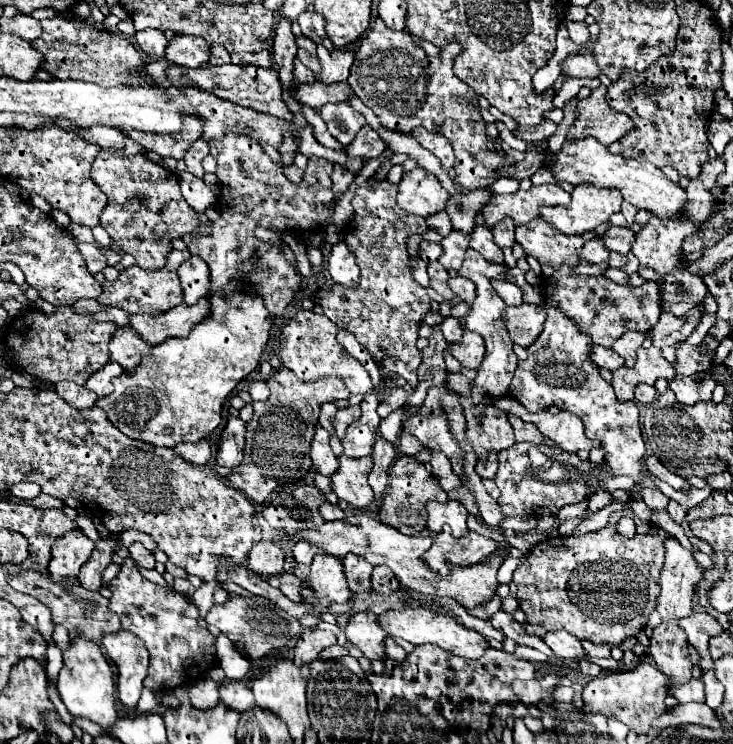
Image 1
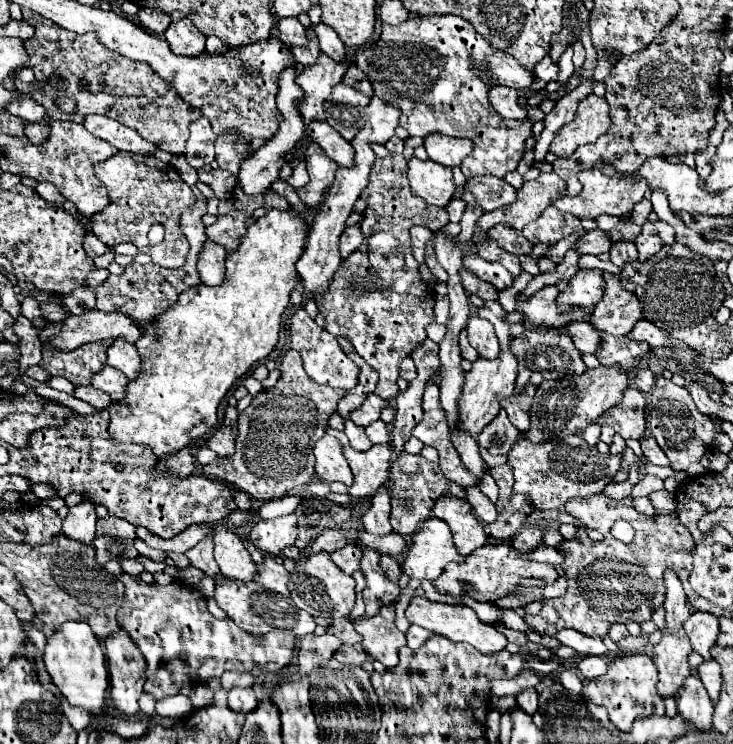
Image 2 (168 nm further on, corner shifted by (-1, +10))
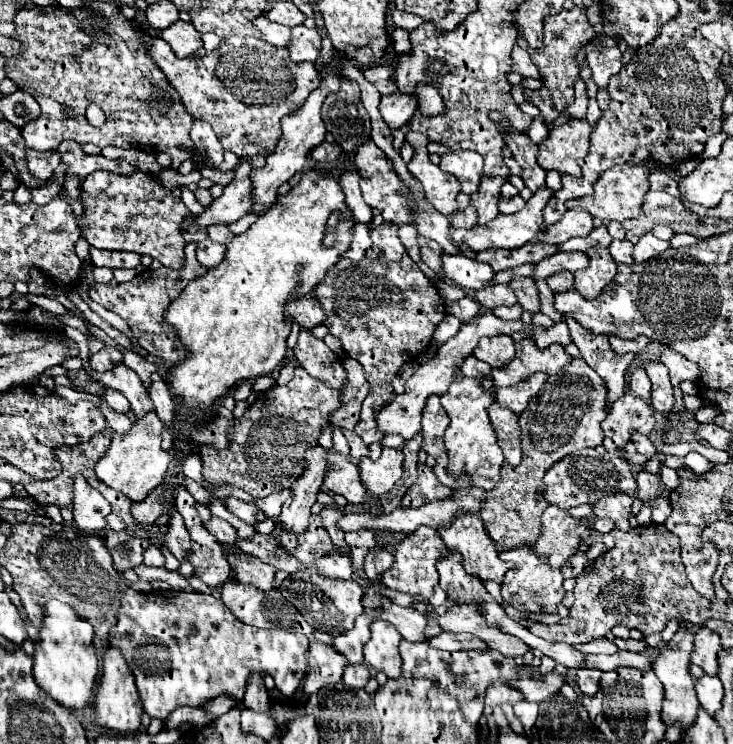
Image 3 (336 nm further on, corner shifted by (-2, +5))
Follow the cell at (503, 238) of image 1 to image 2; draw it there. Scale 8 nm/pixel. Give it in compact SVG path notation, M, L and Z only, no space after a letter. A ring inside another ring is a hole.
M504 224L494 226L494 228L488 232L488 238L496 240L496 244L498 244L500 248L504 248L506 252L516 254L516 256L530 254L532 248L534 248L534 246L522 236L522 232L514 230L514 228L508 228L508 226L504 226Z

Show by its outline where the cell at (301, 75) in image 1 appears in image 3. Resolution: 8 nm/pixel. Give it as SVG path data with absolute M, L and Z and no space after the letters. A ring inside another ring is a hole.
M305 25L293 27L293 45L287 47L293 61L317 61L321 55L321 35L317 29L307 29Z

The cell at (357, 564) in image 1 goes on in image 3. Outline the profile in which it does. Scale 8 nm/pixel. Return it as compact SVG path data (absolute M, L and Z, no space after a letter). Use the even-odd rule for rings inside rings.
M329 553L323 555L315 561L313 565L319 573L325 573L327 577L333 579L351 579L353 569L351 569L351 557L345 553Z

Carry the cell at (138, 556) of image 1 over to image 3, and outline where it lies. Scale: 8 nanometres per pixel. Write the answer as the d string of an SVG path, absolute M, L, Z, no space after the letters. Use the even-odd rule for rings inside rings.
M149 545L147 549L145 549L145 553L143 553L143 557L145 557L145 565L153 565L153 567L163 567L165 565L165 557L163 557L163 553L159 551L159 547L155 547L155 545Z

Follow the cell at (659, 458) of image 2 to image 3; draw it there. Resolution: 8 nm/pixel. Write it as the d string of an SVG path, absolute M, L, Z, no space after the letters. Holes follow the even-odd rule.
M633 433L633 439L631 439L631 441L635 443L637 453L641 453L641 455L645 455L645 457L657 455L657 447L655 447L655 443L653 443L649 437L639 435L639 433Z

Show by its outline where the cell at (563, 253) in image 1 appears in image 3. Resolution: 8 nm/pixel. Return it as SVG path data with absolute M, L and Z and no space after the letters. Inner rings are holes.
M569 209L557 223L549 225L541 233L543 233L543 243L555 245L555 243L563 243L571 237L585 237L585 235L589 235L591 229L593 229L593 223L591 223L591 215L587 211Z

